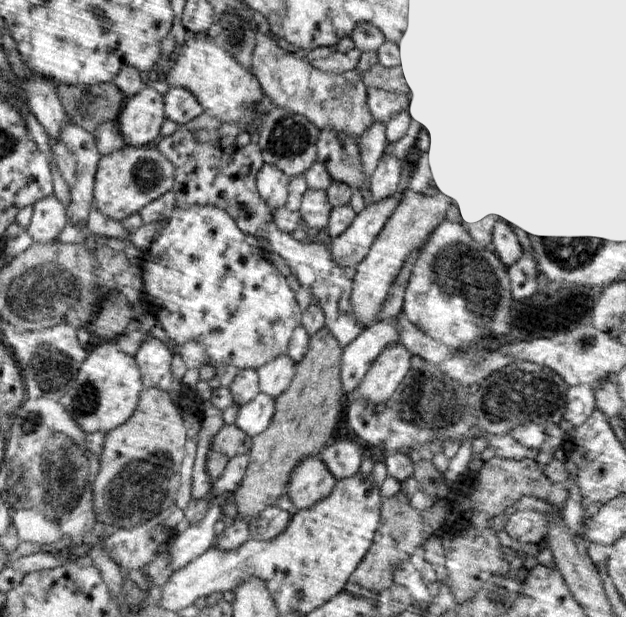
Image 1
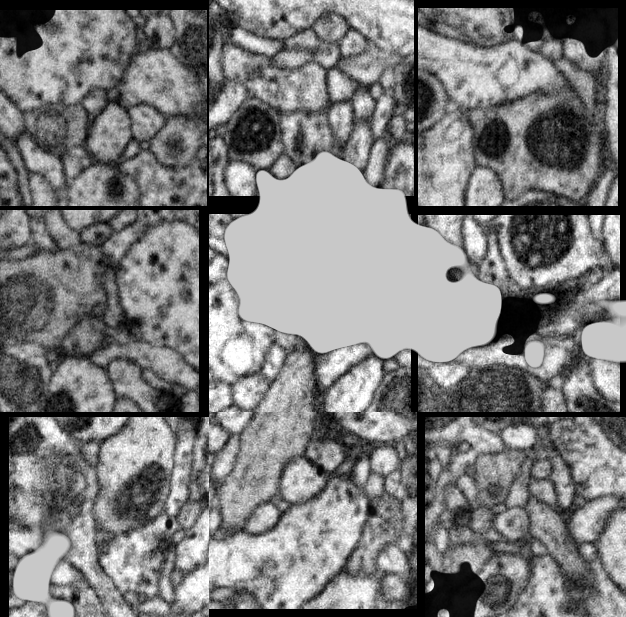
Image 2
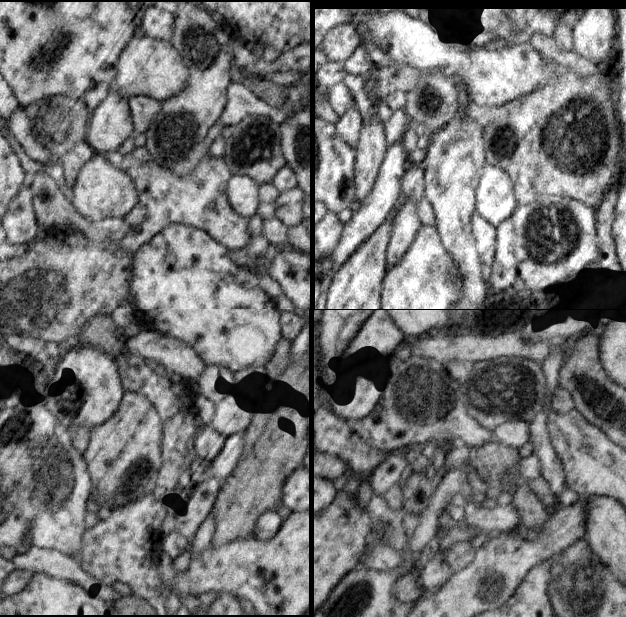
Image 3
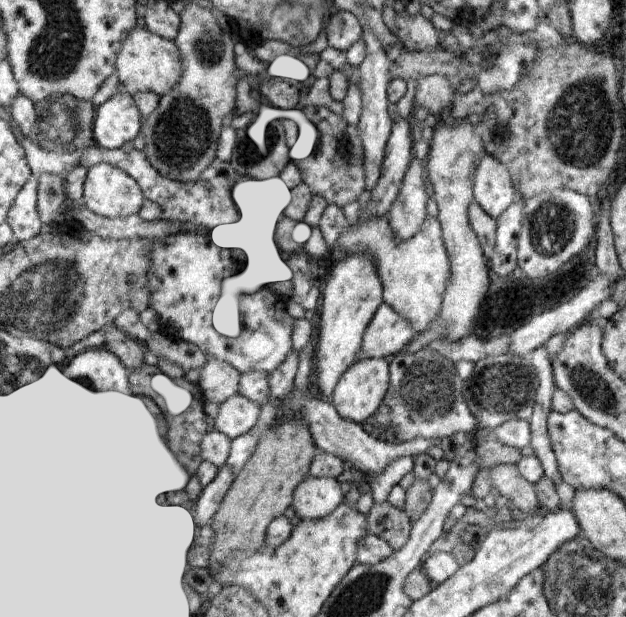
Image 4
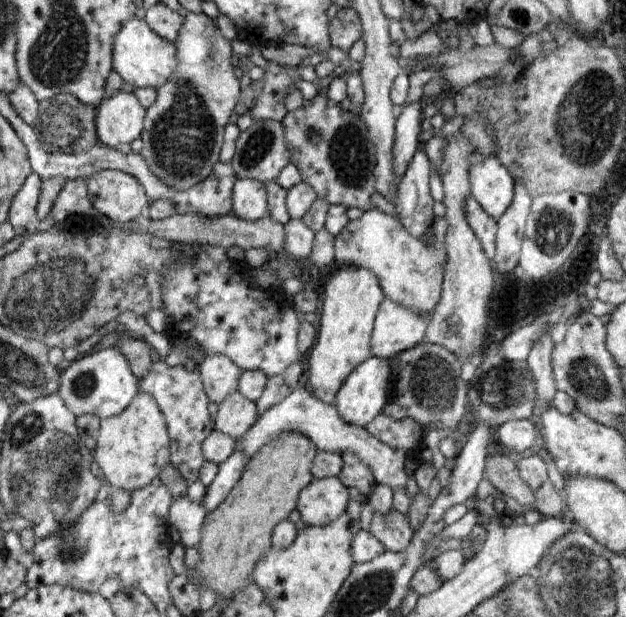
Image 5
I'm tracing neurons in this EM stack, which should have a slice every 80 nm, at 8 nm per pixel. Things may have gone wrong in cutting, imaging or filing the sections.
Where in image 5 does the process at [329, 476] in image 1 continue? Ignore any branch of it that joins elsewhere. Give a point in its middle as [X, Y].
[324, 500]

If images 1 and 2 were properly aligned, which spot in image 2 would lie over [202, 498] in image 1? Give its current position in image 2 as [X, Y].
[194, 510]

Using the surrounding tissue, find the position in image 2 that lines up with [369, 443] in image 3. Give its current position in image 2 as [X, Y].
[369, 434]

